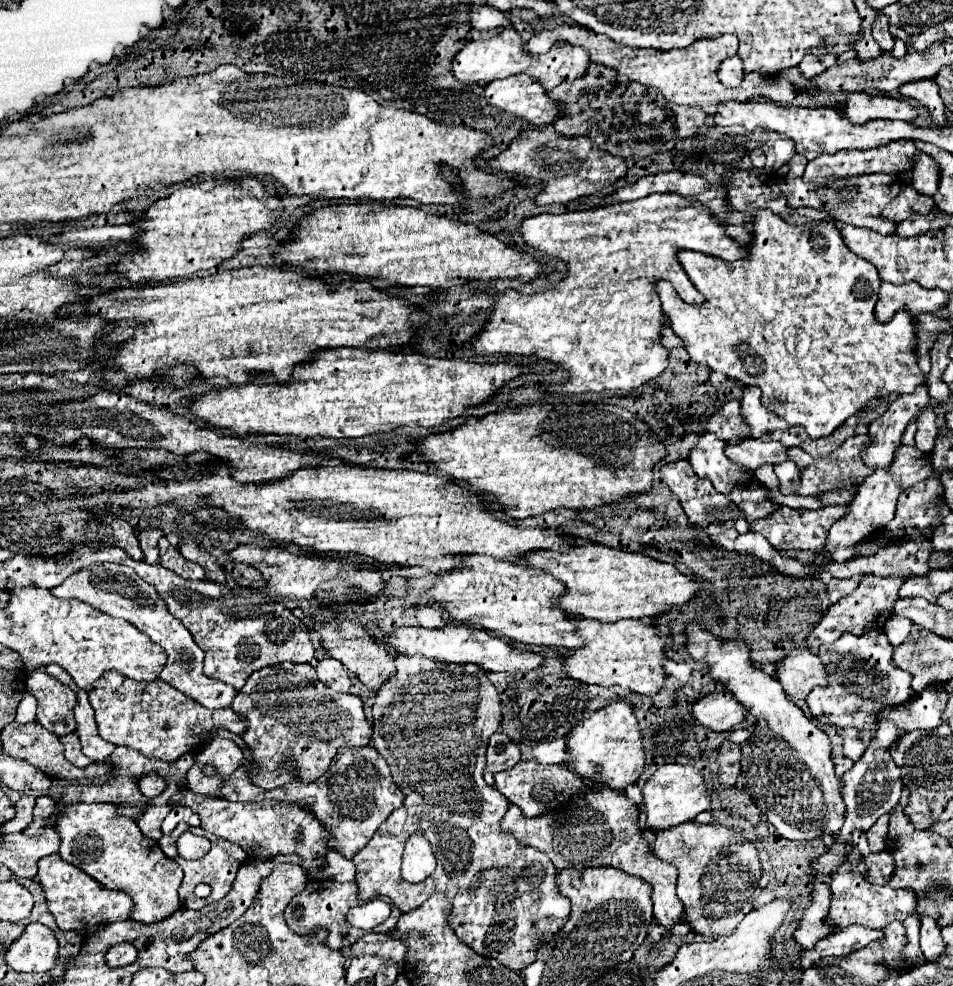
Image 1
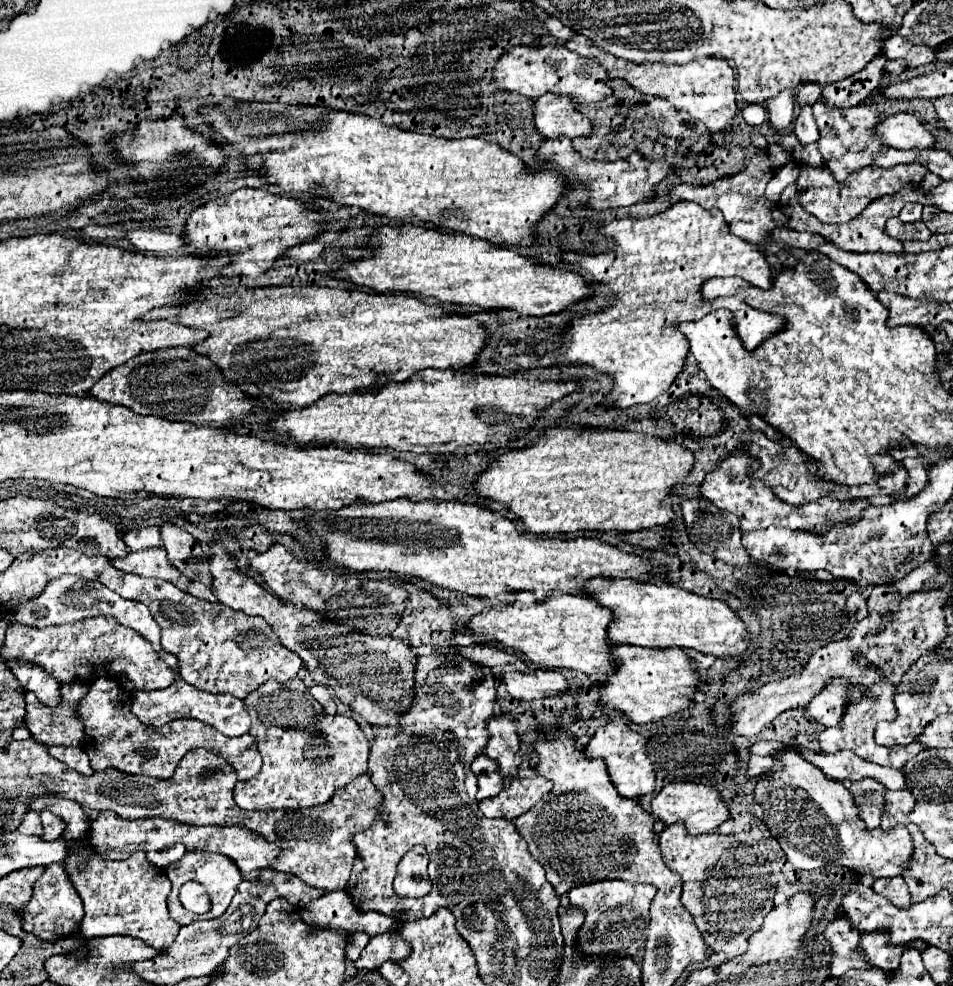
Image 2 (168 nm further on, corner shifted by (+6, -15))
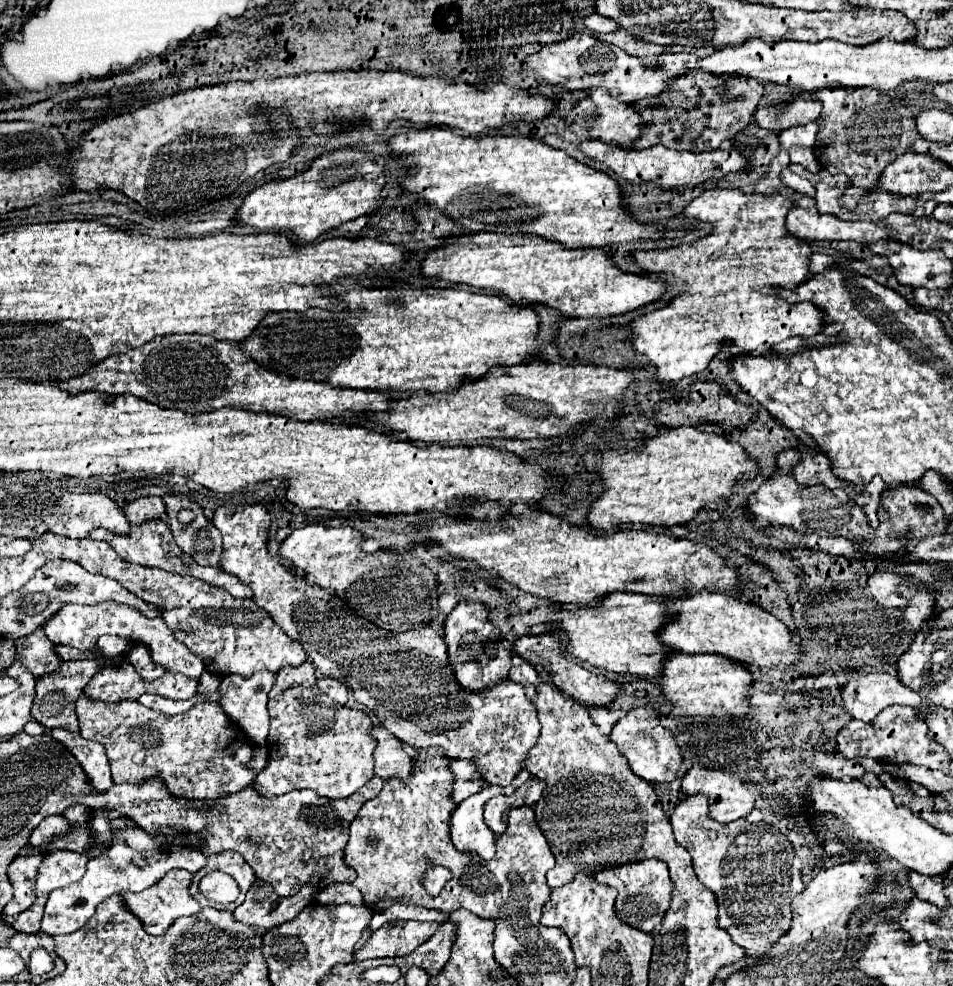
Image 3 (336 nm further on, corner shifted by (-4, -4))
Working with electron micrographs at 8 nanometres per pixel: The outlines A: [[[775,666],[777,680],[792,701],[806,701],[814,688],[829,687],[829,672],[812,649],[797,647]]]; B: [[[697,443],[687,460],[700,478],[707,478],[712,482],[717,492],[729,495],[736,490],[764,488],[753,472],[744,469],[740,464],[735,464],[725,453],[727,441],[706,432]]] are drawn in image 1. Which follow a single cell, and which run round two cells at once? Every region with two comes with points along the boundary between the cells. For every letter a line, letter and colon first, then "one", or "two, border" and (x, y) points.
A: one
B: one

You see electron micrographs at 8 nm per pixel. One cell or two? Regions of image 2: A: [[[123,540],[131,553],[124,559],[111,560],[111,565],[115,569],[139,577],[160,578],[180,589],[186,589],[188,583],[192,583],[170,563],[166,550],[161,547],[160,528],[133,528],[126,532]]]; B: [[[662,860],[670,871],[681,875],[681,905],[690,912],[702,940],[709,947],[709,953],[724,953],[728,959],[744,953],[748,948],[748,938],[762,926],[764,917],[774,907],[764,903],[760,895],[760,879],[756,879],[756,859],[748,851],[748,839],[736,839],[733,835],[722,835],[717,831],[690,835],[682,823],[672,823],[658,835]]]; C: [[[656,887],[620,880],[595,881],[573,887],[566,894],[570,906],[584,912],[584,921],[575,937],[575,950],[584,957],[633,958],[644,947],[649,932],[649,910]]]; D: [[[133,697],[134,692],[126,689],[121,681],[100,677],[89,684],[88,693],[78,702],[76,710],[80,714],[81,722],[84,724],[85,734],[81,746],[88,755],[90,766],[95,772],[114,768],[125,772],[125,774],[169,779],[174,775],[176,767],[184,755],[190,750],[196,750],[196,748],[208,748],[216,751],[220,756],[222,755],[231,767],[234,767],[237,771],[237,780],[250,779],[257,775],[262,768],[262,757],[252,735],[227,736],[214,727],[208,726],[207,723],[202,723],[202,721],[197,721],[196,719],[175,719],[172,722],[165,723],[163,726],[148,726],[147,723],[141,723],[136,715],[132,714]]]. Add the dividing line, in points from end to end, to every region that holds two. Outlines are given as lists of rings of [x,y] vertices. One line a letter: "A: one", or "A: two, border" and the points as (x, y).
A: two, border (160, 546), (145, 548), (131, 552)
B: one
C: one
D: one

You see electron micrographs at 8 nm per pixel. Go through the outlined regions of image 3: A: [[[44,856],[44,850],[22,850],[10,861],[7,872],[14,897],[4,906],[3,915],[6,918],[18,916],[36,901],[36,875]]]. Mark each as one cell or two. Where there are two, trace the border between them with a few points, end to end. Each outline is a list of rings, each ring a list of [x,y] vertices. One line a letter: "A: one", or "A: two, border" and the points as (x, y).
A: one

